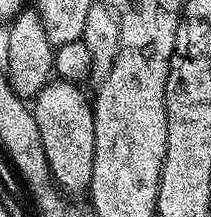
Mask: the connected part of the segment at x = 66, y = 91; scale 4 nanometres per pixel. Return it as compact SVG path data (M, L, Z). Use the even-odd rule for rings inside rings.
M52 79L33 101L37 131L41 131L41 143L45 147L45 159L51 168L51 179L64 194L79 193L82 189L84 192L91 188L95 114L92 104L85 101L83 91L80 86L68 81Z

